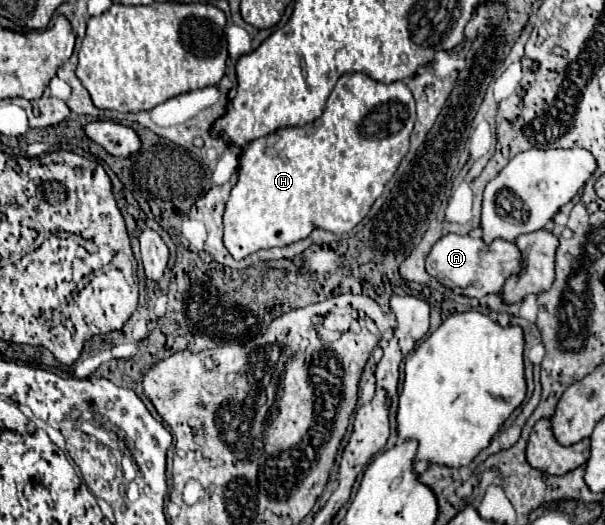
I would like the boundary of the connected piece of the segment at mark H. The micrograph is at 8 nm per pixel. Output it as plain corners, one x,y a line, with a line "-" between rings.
343,74
323,114
305,126
279,128
273,134
253,140
241,154
239,180
227,200
223,224
223,242
235,260
273,246
289,246
307,238
313,228
323,228
335,234
353,230
381,196
385,184
395,174
399,162
409,150
409,136
415,124
415,100
403,82
383,84
367,74

